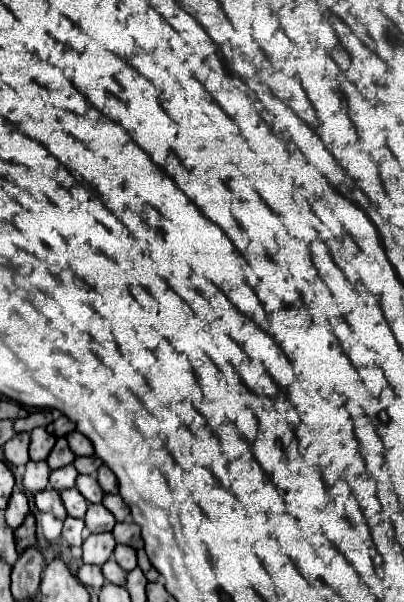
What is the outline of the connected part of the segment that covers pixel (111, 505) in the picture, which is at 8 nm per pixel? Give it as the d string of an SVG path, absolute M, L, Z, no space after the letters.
M104 495L102 505L116 517L116 521L128 521L130 519L130 509L120 495Z

